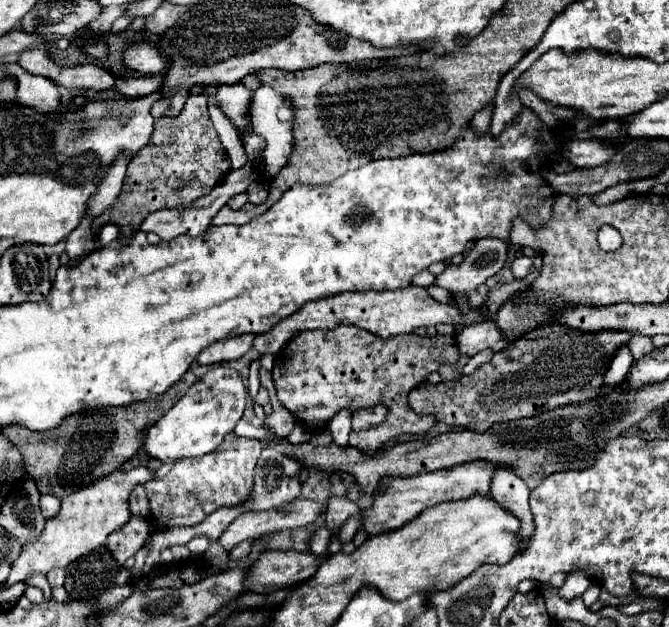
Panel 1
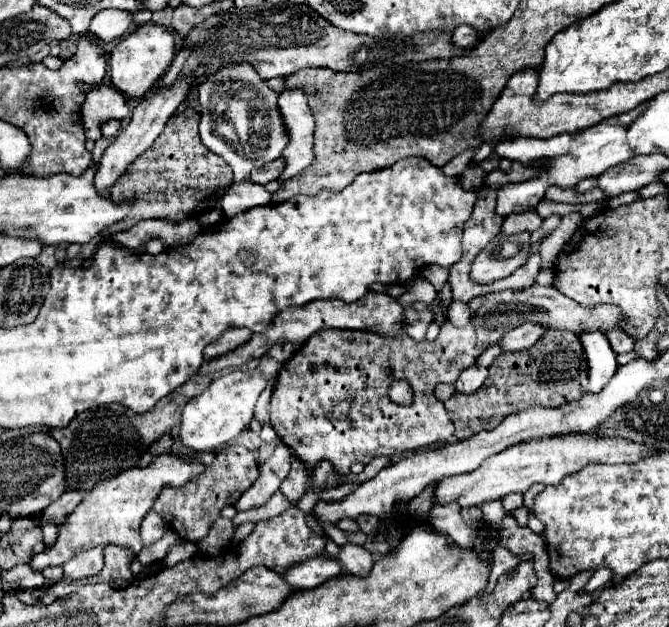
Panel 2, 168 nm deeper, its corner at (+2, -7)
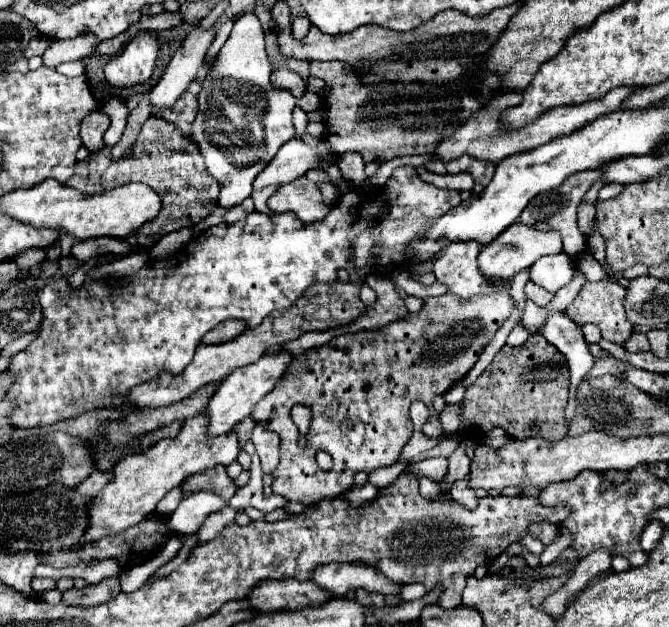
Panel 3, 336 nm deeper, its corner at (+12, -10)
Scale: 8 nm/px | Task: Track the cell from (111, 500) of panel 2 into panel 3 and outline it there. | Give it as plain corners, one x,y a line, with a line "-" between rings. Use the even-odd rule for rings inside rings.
204,414
194,416
188,422
184,422
176,438
160,440
148,452
136,452
124,456
112,470
114,472
112,482
108,482
108,486
104,486
104,490
86,508
88,528
84,530
82,540
72,550
90,542
90,534
94,534
94,540
100,540
104,536
116,536
126,532
130,526
136,526
146,516
150,516
156,504
166,496
166,492
180,486
188,476
204,472
206,468
212,468
216,464
228,466
232,460
236,460
240,452
236,434
230,432
224,436
208,438
206,426
208,426
208,418
204,418

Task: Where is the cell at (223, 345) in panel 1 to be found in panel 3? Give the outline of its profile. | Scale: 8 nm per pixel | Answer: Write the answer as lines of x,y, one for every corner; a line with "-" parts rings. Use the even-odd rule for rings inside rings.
228,320
228,322
222,322
220,326
216,326
214,330
210,330
202,338
202,344
224,344
224,342
230,342
232,338
236,338
238,334
242,334
244,330
246,330
244,322

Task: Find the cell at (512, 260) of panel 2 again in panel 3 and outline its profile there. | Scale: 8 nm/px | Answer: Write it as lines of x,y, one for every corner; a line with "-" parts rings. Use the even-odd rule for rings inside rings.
514,222
502,234
498,234
488,246
480,250
478,266
480,266
480,272
488,278
508,280
508,278
514,278
520,270
532,266
538,258
546,254
560,254
560,252
562,252
562,240
558,232
538,232
528,224

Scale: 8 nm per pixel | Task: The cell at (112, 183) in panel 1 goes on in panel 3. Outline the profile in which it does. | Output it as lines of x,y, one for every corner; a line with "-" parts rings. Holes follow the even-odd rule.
194,28
184,38
182,46
172,56
162,78
150,92
150,104
154,108
172,106
180,98
180,94
186,92
188,84
196,80
212,40
214,40
214,30
198,30
198,28

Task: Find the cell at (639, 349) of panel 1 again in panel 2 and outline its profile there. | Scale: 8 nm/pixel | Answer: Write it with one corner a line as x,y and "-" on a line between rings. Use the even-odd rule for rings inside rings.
610,329
606,333
606,339
608,339
610,347
614,347
614,353
628,353
634,347
634,341
626,333
622,333
620,329
616,329
616,331

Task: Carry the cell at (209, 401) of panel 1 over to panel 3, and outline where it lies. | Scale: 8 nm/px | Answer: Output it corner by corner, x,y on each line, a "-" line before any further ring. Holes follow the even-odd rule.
280,350
278,354
266,354
258,362
248,364
240,370
234,370
232,374
228,374
228,378
222,380
222,384
210,398
208,406
204,408
204,416
208,418
208,436
212,438
212,436
222,436
222,434
232,432
238,426
238,422
250,414
250,410
256,406
256,402
274,388
276,380
288,370
290,362
292,362
292,356
284,350

